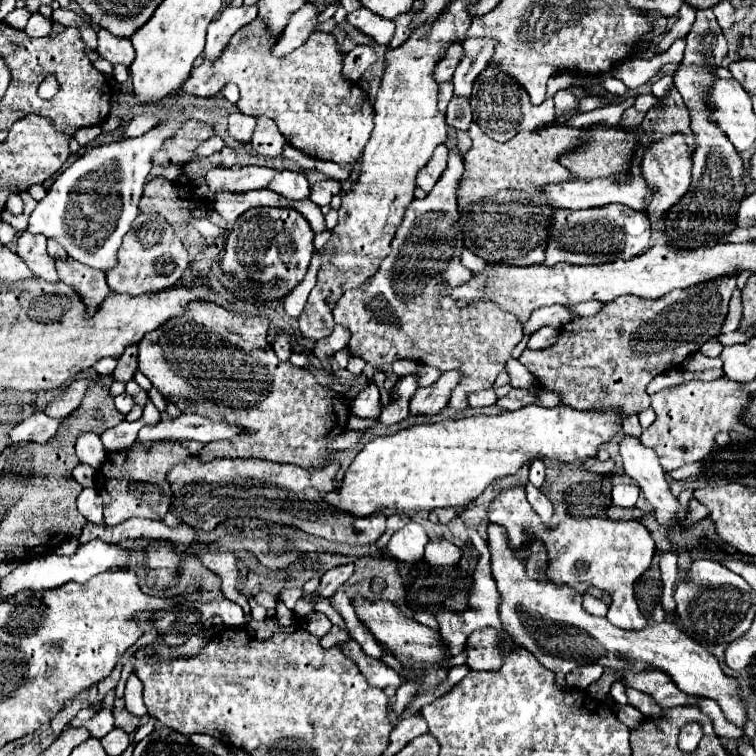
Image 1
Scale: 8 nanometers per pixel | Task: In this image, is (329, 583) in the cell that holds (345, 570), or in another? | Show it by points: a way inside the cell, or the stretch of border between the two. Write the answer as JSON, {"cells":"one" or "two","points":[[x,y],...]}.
{"cells":"one","points":[[339,579]]}

